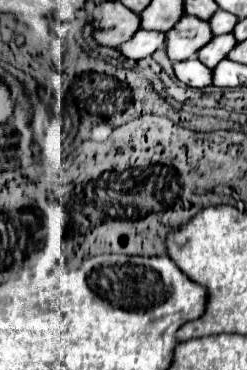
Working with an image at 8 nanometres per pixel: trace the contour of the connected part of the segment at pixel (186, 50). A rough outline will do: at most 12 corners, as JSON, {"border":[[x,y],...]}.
{"border":[[182,16],[166,32],[166,54],[180,62],[212,38],[206,20]]}

